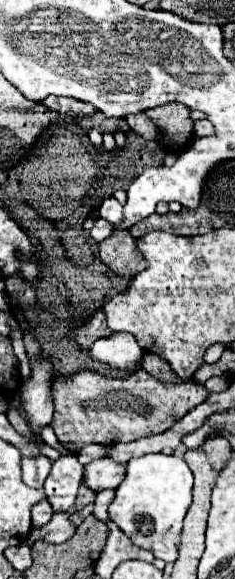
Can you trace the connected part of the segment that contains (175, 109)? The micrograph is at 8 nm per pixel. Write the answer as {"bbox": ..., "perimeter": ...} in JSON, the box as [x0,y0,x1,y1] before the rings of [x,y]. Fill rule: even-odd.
{"bbox":[147,103,193,151],"perimeter":[[[169,103],[155,109],[149,109],[147,115],[157,123],[163,133],[173,137],[175,145],[169,145],[169,151],[181,151],[193,139],[193,119],[189,117],[189,107],[181,103]]]}

